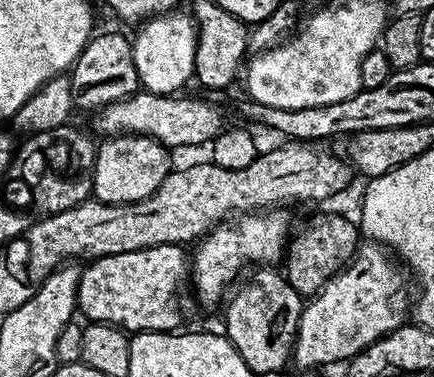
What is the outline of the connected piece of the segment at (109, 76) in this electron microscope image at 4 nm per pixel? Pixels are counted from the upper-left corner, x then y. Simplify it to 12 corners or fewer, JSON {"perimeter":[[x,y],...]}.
{"perimeter":[[93,35],[70,69],[89,114],[141,87],[132,40]]}

